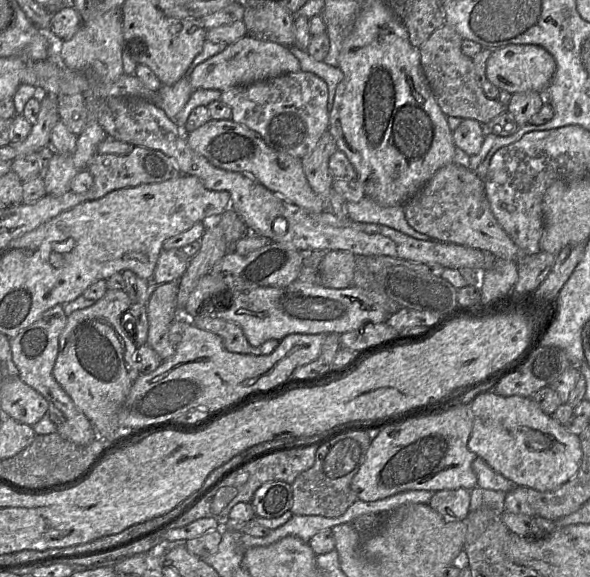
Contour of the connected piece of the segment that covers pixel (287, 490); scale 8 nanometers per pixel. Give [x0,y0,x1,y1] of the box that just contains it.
[251,481,292,518]

